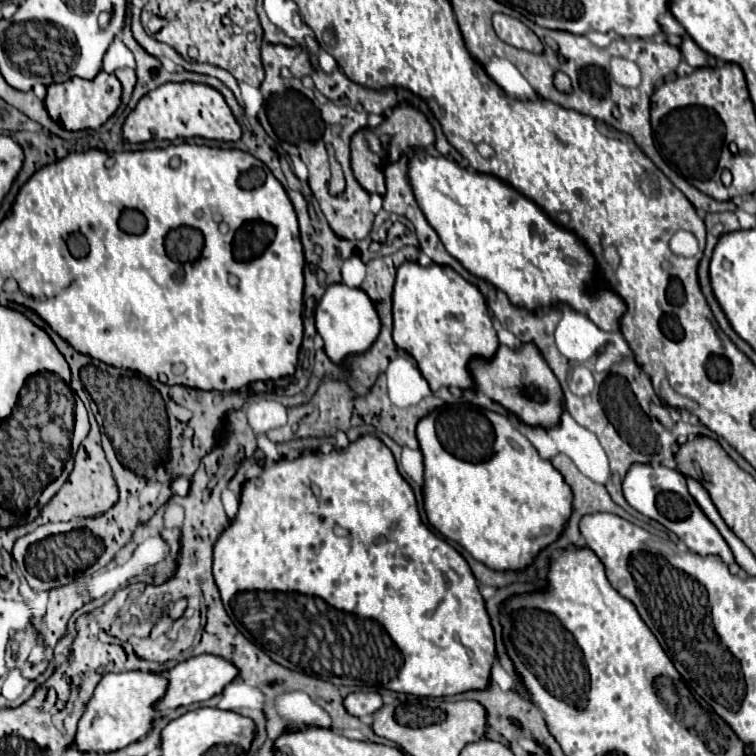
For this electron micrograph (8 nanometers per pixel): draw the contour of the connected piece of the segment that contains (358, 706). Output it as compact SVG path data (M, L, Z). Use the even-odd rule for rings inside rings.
M358 690L347 694L343 700L345 710L357 718L367 718L367 714L373 714L375 710L379 710L381 704L383 700L377 691Z

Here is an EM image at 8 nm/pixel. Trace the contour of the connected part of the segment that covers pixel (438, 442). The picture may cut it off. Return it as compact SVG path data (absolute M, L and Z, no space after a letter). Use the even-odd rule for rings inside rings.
M469 404L441 406L417 422L417 440L425 464L423 500L427 520L445 538L463 546L475 560L493 570L521 570L531 564L541 546L557 540L563 532L571 516L571 488L549 460L537 456L537 450L511 426L507 416Z

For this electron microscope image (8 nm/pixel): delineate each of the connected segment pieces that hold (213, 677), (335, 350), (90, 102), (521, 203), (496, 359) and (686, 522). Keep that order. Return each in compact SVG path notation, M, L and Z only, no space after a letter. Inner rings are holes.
M201 654L195 658L189 658L181 664L177 664L175 668L171 668L167 672L167 690L165 694L153 704L153 708L157 712L167 710L167 708L179 708L179 706L189 706L193 702L203 702L209 700L215 694L221 694L221 690L237 676L237 668L233 668L233 664L229 664L227 660L221 660L219 656L211 656L211 654Z
M331 284L325 290L315 308L315 324L325 342L325 352L333 362L343 362L349 354L365 352L373 344L381 328L377 310L373 308L373 304L369 304L369 296L365 296L365 292L361 292L359 288L349 288L345 284Z
M103 70L93 80L71 78L63 84L51 84L47 88L45 98L49 116L67 130L85 130L103 126L119 108L119 102L121 102L121 82L115 78L115 74L107 74Z
M417 152L413 158L409 158L407 174L417 204L425 214L427 222L435 228L447 252L453 258L457 258L471 274L503 290L509 296L509 300L517 306L537 310L541 306L553 306L557 304L557 300L565 300L573 304L573 308L589 312L589 316L593 316L593 320L597 320L601 328L619 330L617 324L625 312L625 302L615 292L605 288L599 288L597 292L593 292L593 296L585 294L585 284L591 284L591 278L595 274L593 256L581 244L581 240L577 240L573 232L557 228L537 204L527 200L523 194L513 190L503 180L461 168L455 160L449 160L445 156L429 156L427 152Z
M533 342L521 344L521 348L499 344L497 352L491 358L471 358L469 374L477 390L481 390L493 402L501 404L507 412L515 414L523 424L539 426L545 430L559 426L561 414L565 410L565 396L557 376L551 372L549 364Z
M635 464L631 466L631 470L623 480L623 494L635 510L639 510L647 518L663 524L667 530L677 534L677 538L683 540L689 550L697 552L699 556L715 554L725 564L733 564L733 554L727 542L723 540L715 524L697 506L693 496L687 492L685 476L679 470L669 470L665 466L651 466L651 464Z

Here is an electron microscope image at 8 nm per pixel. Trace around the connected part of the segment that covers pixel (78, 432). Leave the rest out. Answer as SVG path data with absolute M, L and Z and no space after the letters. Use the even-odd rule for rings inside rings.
M75 398L75 416L74 416L74 428L71 436L71 448L70 452L73 454L73 459L78 451L81 442L89 434L90 422L88 419L88 413L83 402L78 398Z

